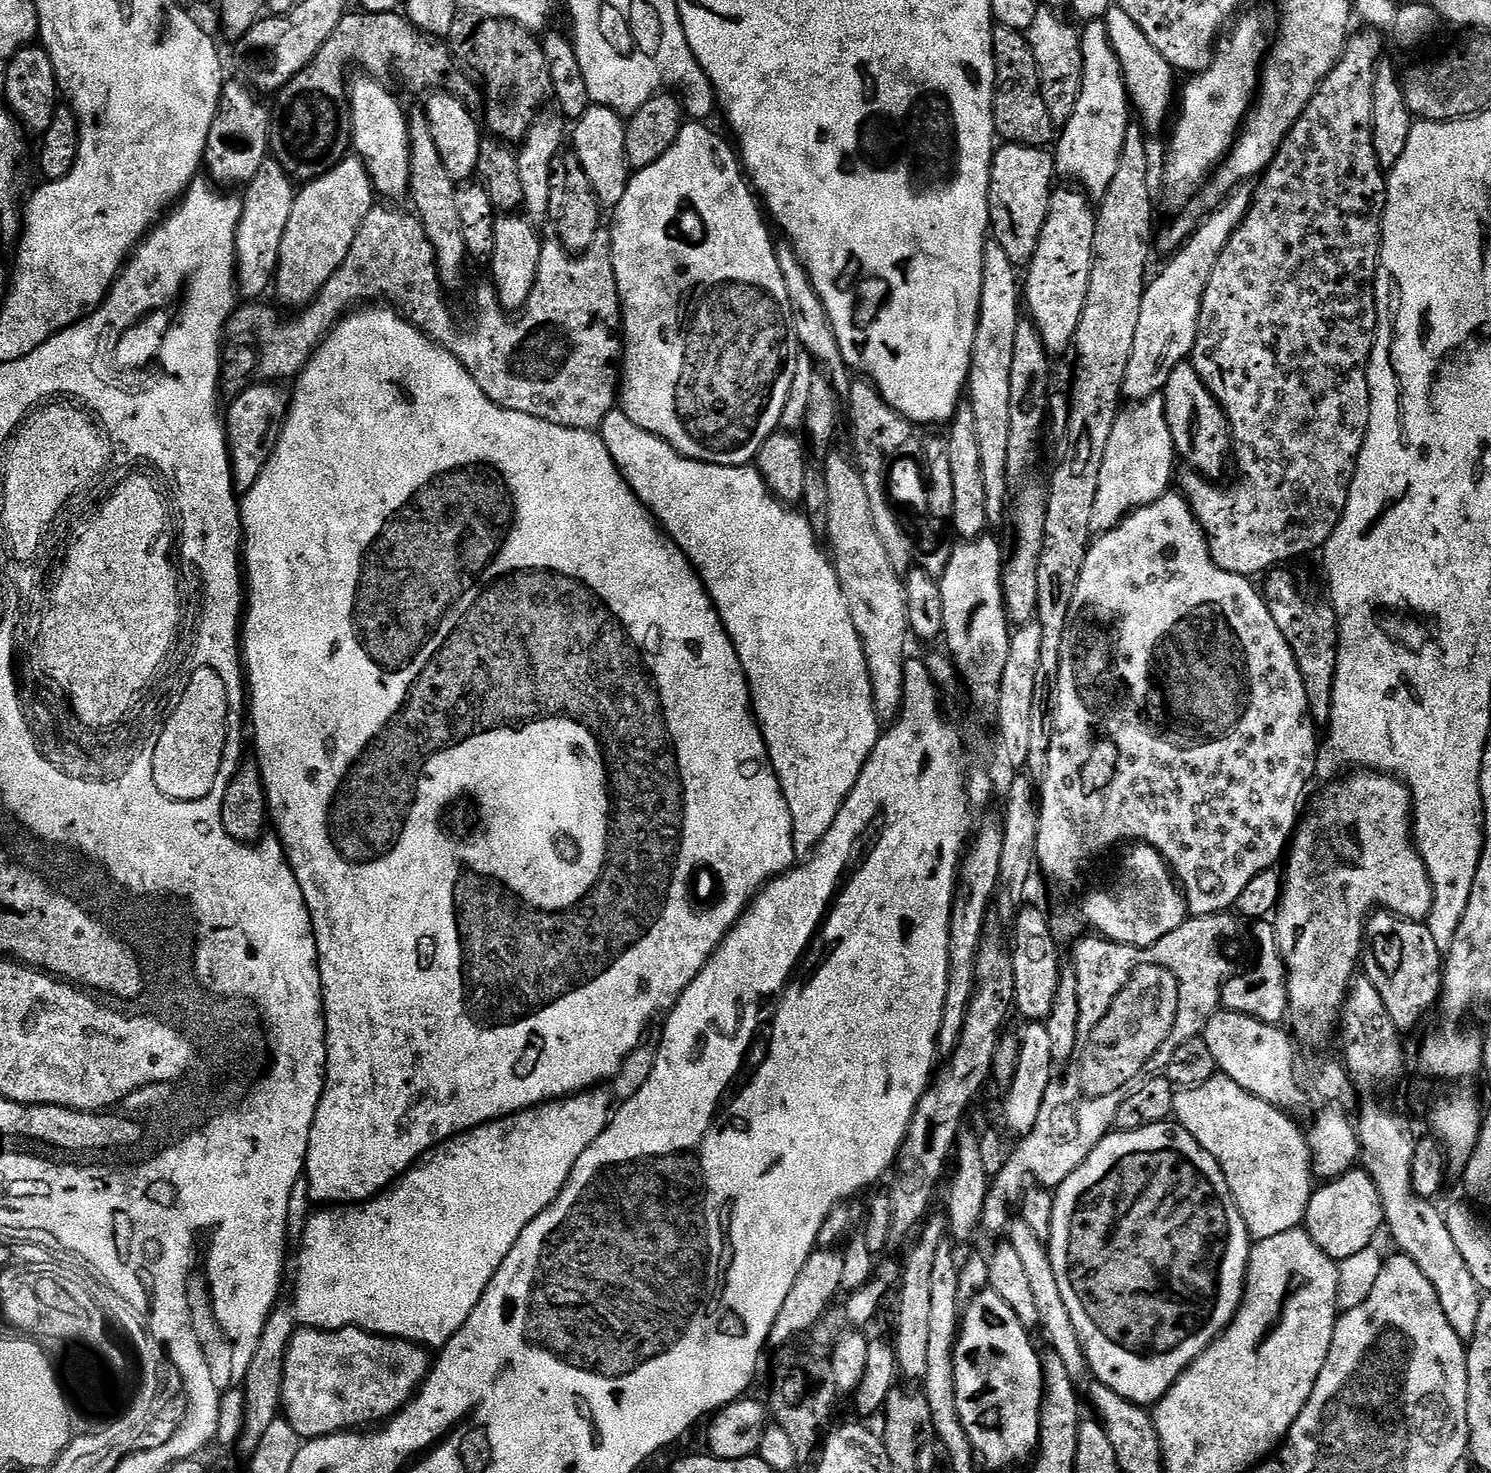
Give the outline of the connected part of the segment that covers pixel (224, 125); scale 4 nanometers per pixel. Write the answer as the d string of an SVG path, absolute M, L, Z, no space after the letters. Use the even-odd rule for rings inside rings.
M229 79L225 83L214 122L210 126L210 134L204 151L203 167L208 168L207 175L217 185L240 184L246 186L254 174L258 174L258 166L269 159L268 126L270 123L269 105L264 105L261 97L247 83Z

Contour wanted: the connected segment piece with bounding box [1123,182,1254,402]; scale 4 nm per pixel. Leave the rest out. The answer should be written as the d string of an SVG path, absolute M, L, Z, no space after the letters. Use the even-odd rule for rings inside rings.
M1251 183L1239 184L1197 225L1195 232L1169 259L1173 260L1147 281L1142 311L1138 313L1138 330L1134 333L1134 350L1130 350L1130 366L1126 366L1125 401L1135 402L1161 395L1166 382L1170 382L1170 374L1174 374L1174 366L1185 363L1191 357L1210 274L1214 274L1214 266L1218 266L1222 250L1226 250L1226 244L1246 218L1252 205L1253 191Z

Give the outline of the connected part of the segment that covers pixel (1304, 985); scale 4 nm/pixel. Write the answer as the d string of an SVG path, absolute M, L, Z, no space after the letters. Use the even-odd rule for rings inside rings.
M1371 770L1357 771L1357 776L1344 780L1341 784L1332 784L1316 800L1312 813L1305 815L1299 821L1298 827L1290 841L1290 847L1286 852L1286 864L1288 869L1283 869L1283 891L1280 894L1280 902L1274 912L1276 925L1276 941L1280 947L1280 953L1284 959L1284 968L1288 972L1288 1011L1290 1013L1290 1032L1301 1045L1309 1044L1312 1048L1320 1048L1334 1040L1337 1031L1340 1014L1344 1006L1344 999L1348 997L1348 989L1358 972L1358 965L1362 960L1362 949L1366 943L1366 921L1370 913L1379 906L1405 920L1417 922L1427 921L1432 903L1434 902L1434 890L1430 882L1430 874L1420 857L1420 851L1416 848L1414 839L1414 821L1412 819L1412 795L1405 786L1404 781L1397 780L1395 776L1389 776L1382 772Z

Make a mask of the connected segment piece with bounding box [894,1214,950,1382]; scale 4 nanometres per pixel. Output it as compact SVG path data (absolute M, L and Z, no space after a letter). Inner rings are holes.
M935 1214L929 1215L924 1220L922 1227L919 1229L918 1237L920 1241L913 1246L908 1252L908 1257L904 1260L904 1268L902 1264L902 1271L898 1276L898 1293L900 1297L896 1300L896 1336L894 1335L894 1347L896 1350L896 1367L899 1375L904 1376L908 1380L916 1380L916 1382L923 1381L926 1374L926 1361L929 1345L929 1323L930 1323L930 1310L932 1308L932 1277L934 1261L938 1254L938 1246L942 1246L942 1242L949 1239L950 1229L948 1227L947 1215Z

